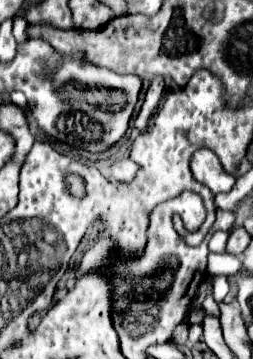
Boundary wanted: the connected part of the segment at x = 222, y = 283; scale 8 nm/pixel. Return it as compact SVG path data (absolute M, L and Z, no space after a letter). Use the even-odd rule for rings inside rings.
M216 276L214 278L214 300L222 302L226 294L228 294L228 280L224 276Z

